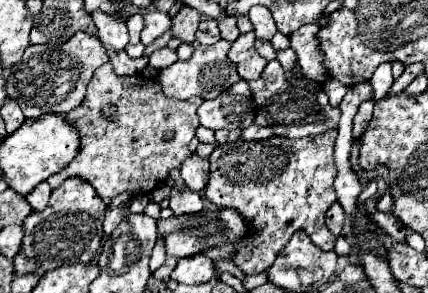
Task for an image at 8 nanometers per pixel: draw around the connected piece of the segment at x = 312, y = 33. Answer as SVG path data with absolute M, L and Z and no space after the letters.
M308 24L298 28L296 32L290 34L290 48L296 52L298 64L304 70L304 74L312 80L324 82L328 78L328 72L322 66L324 52L318 42L318 32L320 32L318 24Z

